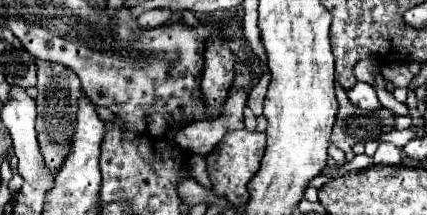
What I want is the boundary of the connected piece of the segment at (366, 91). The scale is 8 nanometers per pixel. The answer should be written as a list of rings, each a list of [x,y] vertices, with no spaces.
[[[357,81],[351,89],[347,89],[347,97],[351,99],[353,105],[359,105],[363,109],[377,109],[377,107],[381,107],[375,89],[369,83]]]

